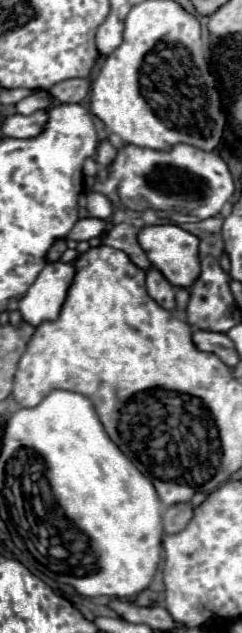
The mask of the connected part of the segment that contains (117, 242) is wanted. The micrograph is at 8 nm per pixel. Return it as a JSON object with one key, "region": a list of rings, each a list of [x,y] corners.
{"region":[[[122,222],[122,224],[116,224],[116,226],[108,232],[108,238],[104,240],[104,244],[126,252],[126,254],[130,256],[130,260],[132,260],[136,266],[140,266],[142,270],[150,270],[152,264],[150,264],[146,252],[142,252],[136,236],[138,236],[138,228],[134,228],[134,226],[128,224],[128,222]]]}

